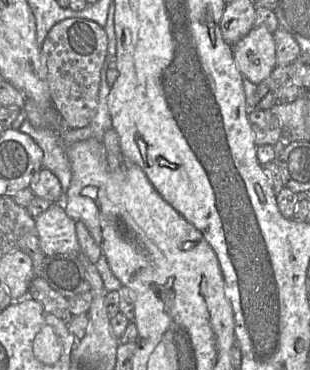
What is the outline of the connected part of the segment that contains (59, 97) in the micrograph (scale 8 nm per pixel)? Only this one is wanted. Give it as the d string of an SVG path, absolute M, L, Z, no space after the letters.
M67 18L55 24L41 46L47 68L52 103L67 128L84 128L94 118L99 103L101 70L108 54L108 37L103 27L84 18Z

